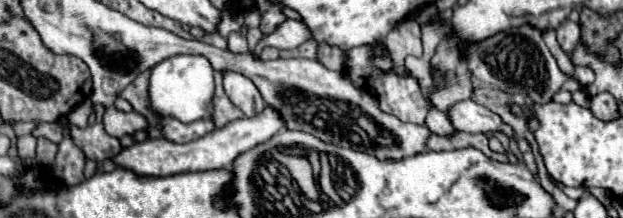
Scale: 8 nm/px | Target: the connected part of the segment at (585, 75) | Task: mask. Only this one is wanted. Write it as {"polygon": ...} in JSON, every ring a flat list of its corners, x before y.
{"polygon":[[578,66,576,72,574,72,574,80,584,88,588,84,594,82,594,72,590,68,584,68,584,66]]}

